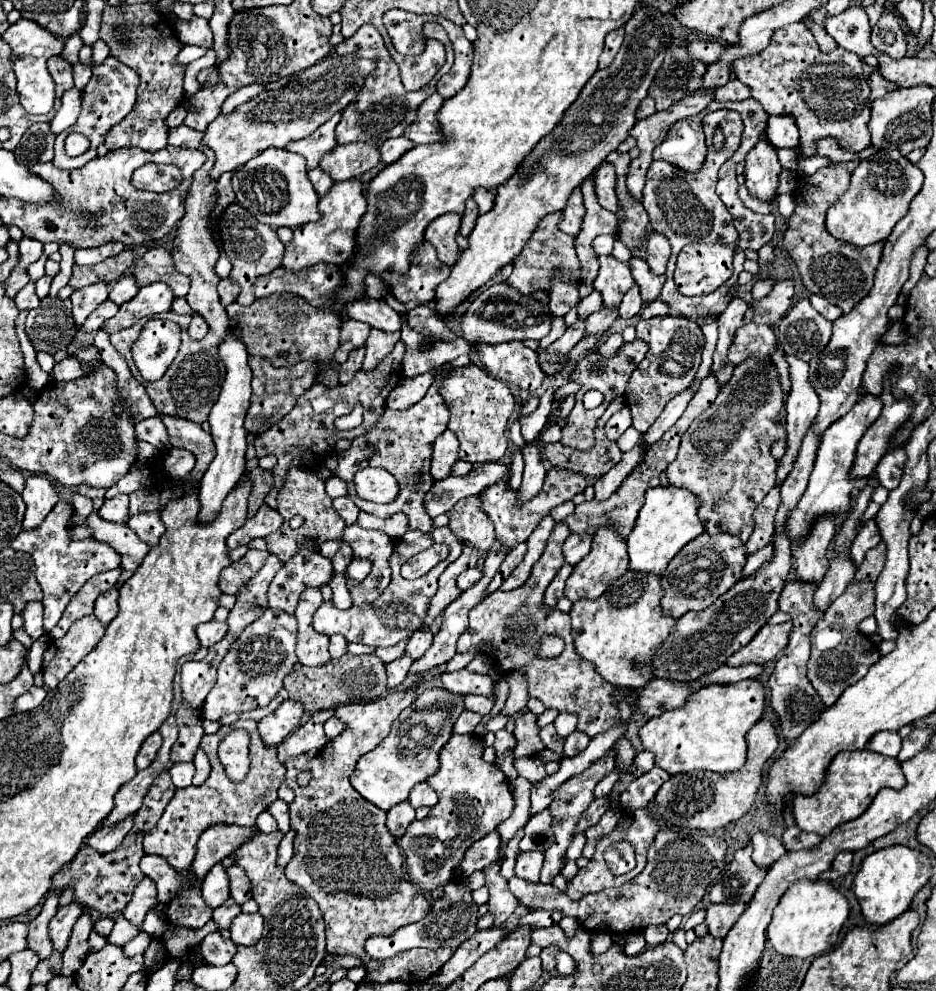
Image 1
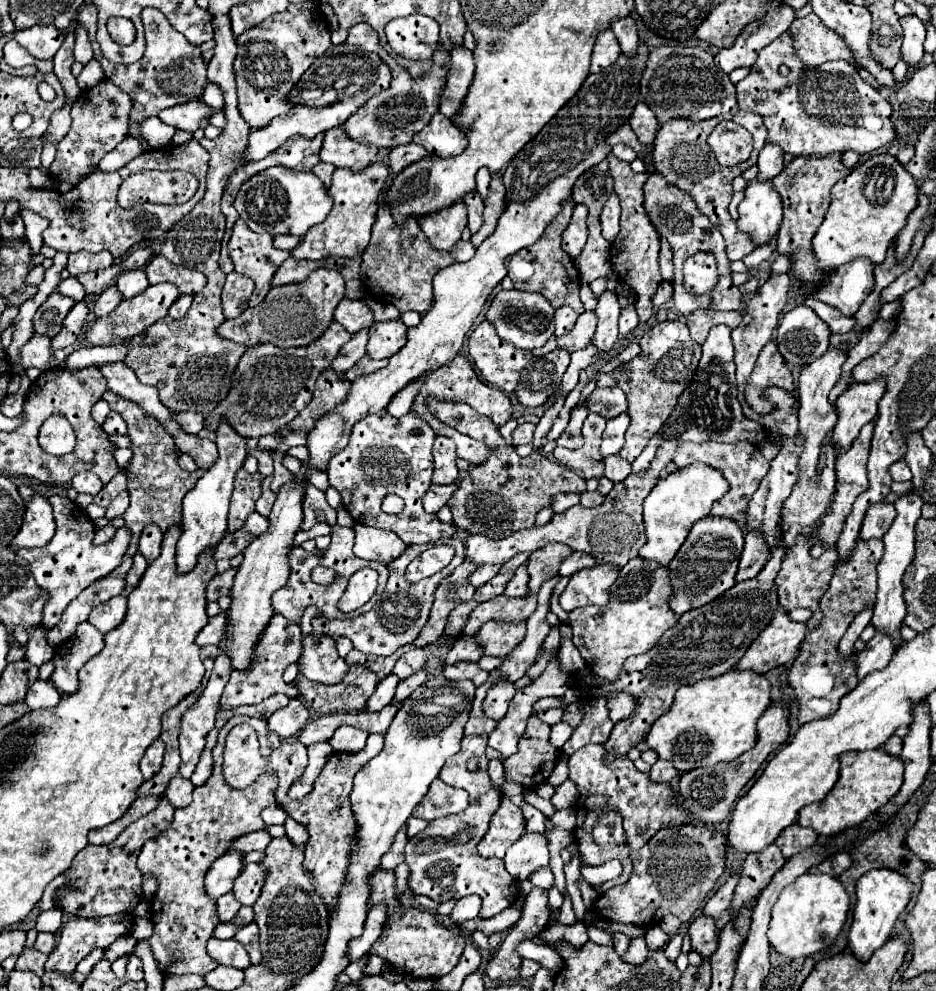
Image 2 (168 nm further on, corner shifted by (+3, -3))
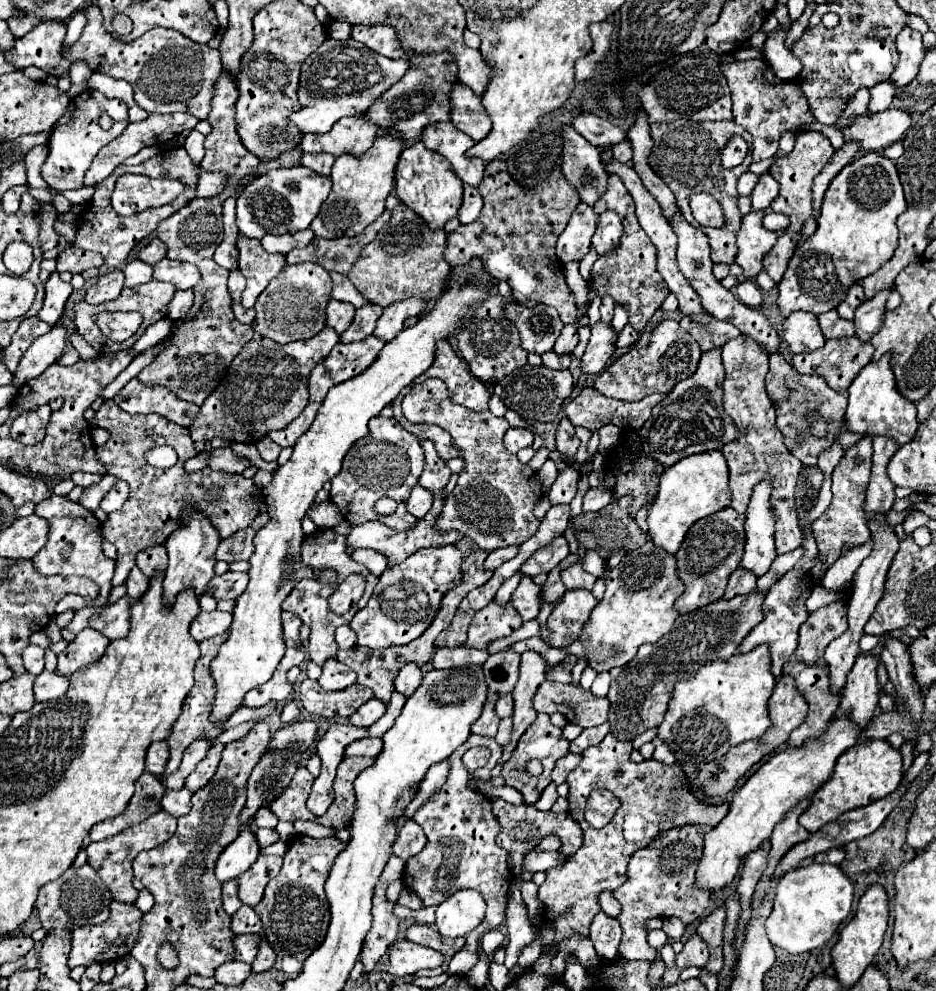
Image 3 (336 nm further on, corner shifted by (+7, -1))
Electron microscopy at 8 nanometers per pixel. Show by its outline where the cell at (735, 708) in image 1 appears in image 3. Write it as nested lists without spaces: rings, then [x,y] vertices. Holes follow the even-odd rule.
[[[762,643],[750,653],[706,663],[692,679],[676,683],[666,717],[658,727],[658,737],[668,743],[680,765],[698,767],[710,763],[726,755],[730,747],[760,739],[766,733],[770,727],[768,699],[776,683],[770,663],[768,643]]]

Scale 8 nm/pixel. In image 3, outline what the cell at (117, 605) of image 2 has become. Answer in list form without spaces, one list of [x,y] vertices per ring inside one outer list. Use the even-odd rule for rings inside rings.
[[[128,597],[118,599],[116,603],[108,605],[102,613],[96,613],[88,625],[96,631],[100,631],[110,641],[122,639],[130,631],[130,601]]]

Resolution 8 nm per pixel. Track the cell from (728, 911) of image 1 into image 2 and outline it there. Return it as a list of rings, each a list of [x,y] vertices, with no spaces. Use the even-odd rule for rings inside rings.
[[[700,915],[688,927],[688,935],[692,939],[692,949],[700,955],[712,955],[718,949],[718,935],[716,935],[716,919],[708,915]]]

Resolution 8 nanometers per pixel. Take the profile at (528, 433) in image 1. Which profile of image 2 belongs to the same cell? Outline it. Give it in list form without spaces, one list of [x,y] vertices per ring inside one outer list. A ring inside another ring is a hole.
[[[522,423],[516,427],[516,431],[512,433],[514,445],[524,445],[524,443],[532,443],[532,433],[534,433],[534,425],[532,423]]]

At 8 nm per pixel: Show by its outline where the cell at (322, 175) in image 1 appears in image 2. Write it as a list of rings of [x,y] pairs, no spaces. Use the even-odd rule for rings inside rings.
[[[318,163],[314,169],[312,169],[312,173],[328,187],[330,185],[330,179],[332,179],[332,173],[334,173],[334,165],[328,165],[328,163]]]

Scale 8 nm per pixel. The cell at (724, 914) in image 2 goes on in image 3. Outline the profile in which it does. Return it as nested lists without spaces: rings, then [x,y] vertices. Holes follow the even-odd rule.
[[[720,907],[712,915],[700,919],[700,925],[698,925],[698,935],[708,945],[708,951],[710,951],[710,959],[706,963],[706,971],[712,973],[712,975],[716,975],[720,971],[720,967],[722,967],[722,929],[724,929],[724,915],[726,915],[726,909]]]

